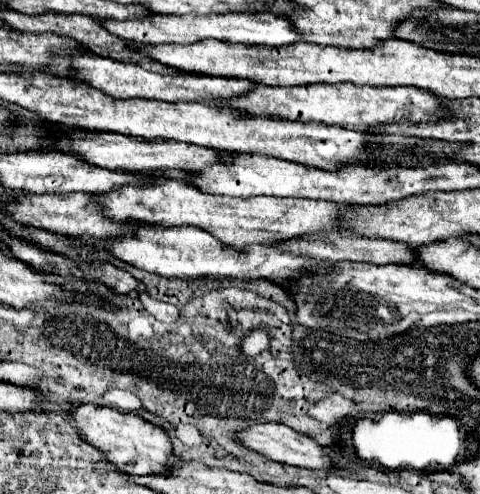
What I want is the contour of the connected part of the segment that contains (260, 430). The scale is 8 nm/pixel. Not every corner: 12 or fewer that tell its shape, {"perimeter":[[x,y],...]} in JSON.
{"perimeter":[[254,424],[236,440],[278,464],[330,472],[312,438],[284,424]]}

